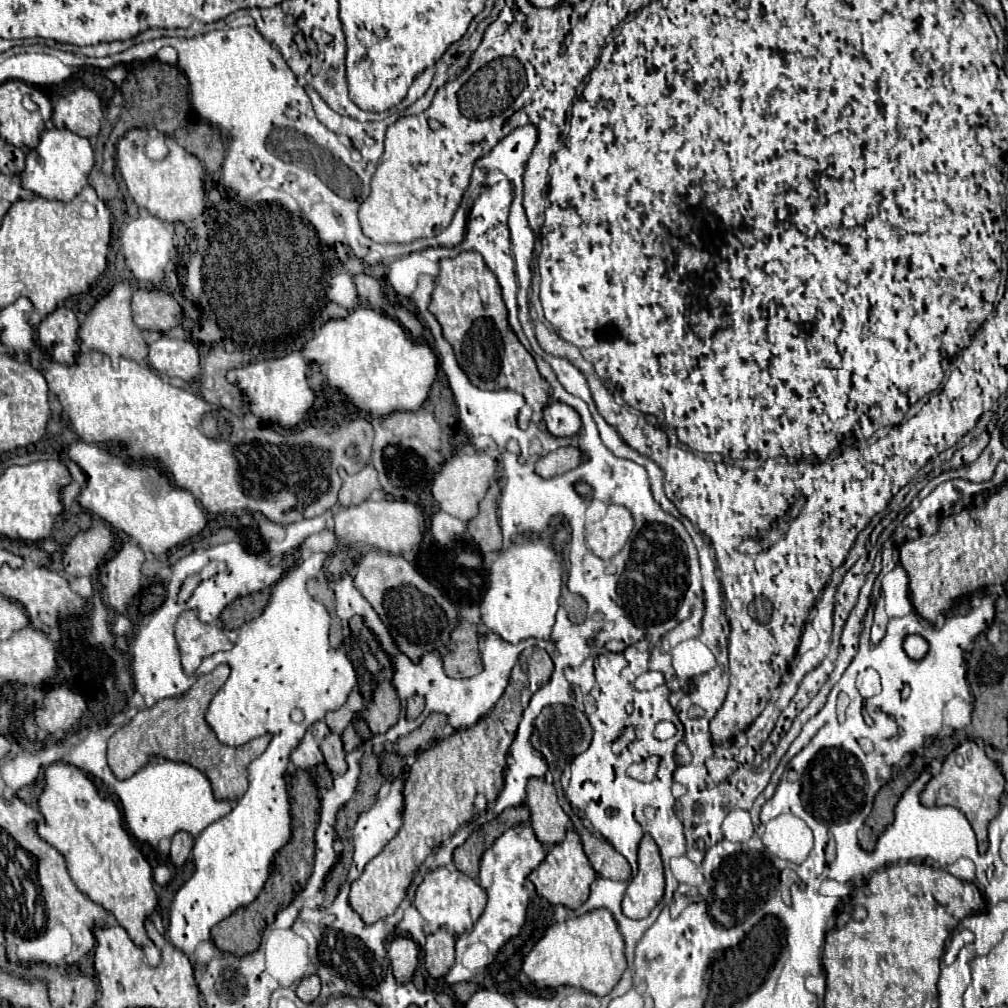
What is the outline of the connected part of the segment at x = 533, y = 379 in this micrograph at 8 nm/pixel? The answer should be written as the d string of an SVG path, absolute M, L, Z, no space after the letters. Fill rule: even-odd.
M459 253L453 259L441 261L441 273L437 277L429 311L441 323L443 337L451 343L459 367L465 371L471 383L487 391L513 389L521 393L533 415L549 403L549 383L539 375L533 357L511 331L501 289L497 287L497 277L485 265L479 253Z

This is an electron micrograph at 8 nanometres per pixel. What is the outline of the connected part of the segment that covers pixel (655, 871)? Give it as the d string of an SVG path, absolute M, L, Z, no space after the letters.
M643 835L639 843L638 866L637 875L629 881L621 903L623 914L636 920L649 916L663 899L665 889L659 849L651 835Z

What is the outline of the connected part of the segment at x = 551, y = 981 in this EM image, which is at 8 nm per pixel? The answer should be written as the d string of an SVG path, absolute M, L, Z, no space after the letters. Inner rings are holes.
M595 909L551 925L525 957L523 971L537 987L571 985L593 995L609 995L627 967L623 947L625 943L613 915L607 909Z

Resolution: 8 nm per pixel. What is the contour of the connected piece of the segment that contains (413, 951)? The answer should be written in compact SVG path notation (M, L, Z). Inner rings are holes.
M397 937L393 939L389 947L389 961L393 967L393 975L399 983L411 981L415 967L419 963L419 947L409 937Z

